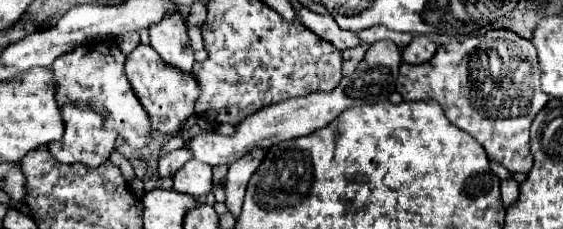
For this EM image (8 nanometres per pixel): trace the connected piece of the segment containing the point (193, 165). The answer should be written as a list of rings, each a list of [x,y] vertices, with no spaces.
[[[193,158],[183,168],[179,168],[179,172],[171,176],[171,180],[175,192],[205,196],[211,190],[211,166]]]

